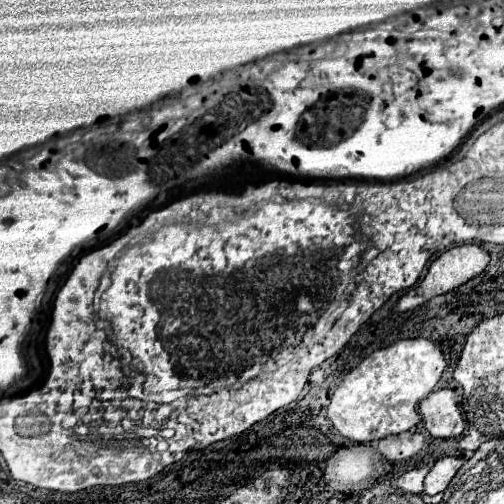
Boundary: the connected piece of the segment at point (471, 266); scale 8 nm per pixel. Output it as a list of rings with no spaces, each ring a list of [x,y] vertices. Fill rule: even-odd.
[[[459,245],[459,247],[453,247],[453,249],[447,249],[445,253],[441,253],[441,255],[429,265],[427,275],[423,277],[423,281],[417,283],[415,287],[411,287],[403,297],[399,297],[399,301],[395,303],[393,311],[395,311],[395,313],[411,311],[411,309],[423,305],[423,303],[427,303],[427,301],[429,301],[431,297],[435,297],[435,295],[443,295],[443,293],[447,293],[447,291],[457,289],[459,285],[467,283],[471,277],[479,275],[479,273],[485,269],[487,263],[489,263],[489,253],[487,253],[483,247],[479,247],[479,245]]]

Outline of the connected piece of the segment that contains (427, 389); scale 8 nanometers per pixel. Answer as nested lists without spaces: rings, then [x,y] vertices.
[[[401,339],[367,355],[335,389],[327,415],[333,427],[347,439],[371,443],[387,435],[403,433],[421,423],[419,405],[435,389],[445,369],[445,357],[429,339]]]

